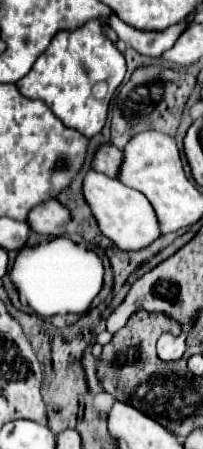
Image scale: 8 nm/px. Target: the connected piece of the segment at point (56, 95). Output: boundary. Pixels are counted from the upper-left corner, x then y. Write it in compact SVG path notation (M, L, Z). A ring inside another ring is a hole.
M90 19L74 31L58 31L48 49L36 59L30 73L22 77L16 87L28 99L44 99L44 103L66 127L92 137L104 127L110 97L122 83L124 75L124 55L108 37L104 37L102 23L98 19ZM98 83L106 85L106 99L94 97L94 87Z

